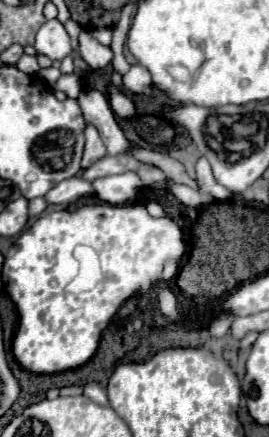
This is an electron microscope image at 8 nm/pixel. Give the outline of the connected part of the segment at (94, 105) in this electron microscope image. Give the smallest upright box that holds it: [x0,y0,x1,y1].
[78,88,130,154]

